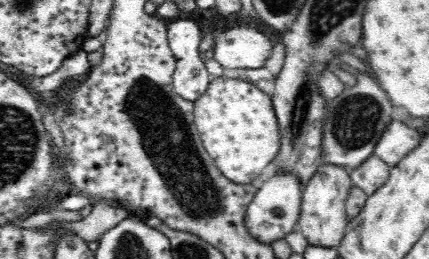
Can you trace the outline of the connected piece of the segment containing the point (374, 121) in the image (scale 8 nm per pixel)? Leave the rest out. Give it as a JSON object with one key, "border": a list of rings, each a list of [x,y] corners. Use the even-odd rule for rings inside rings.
{"border":[[[353,71],[353,78],[351,86],[348,86],[340,94],[340,96],[330,99],[327,102],[327,109],[325,121],[323,124],[323,139],[322,139],[322,156],[324,160],[335,164],[336,166],[346,168],[358,168],[367,158],[370,158],[374,152],[375,146],[379,141],[379,138],[383,135],[385,128],[389,125],[389,122],[393,120],[393,105],[392,101],[386,92],[376,84],[376,80],[372,80],[370,76],[364,75],[364,73]]]}

